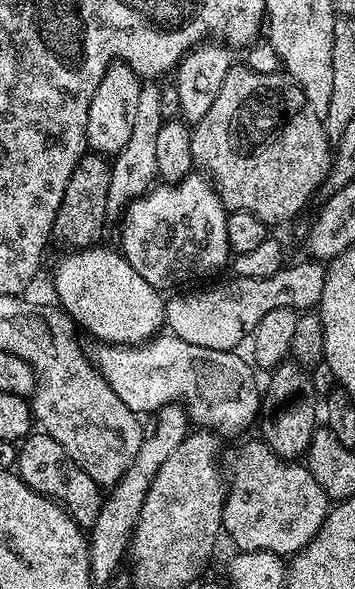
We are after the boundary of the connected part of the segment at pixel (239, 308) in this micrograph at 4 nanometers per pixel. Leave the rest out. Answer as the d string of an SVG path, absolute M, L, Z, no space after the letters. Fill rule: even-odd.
M303 259L294 265L281 268L270 279L250 279L231 276L212 286L196 287L165 302L165 324L176 337L211 350L231 352L247 333L252 333L259 320L272 309L290 308L297 313L313 310L320 302L325 287L327 268L315 259Z

